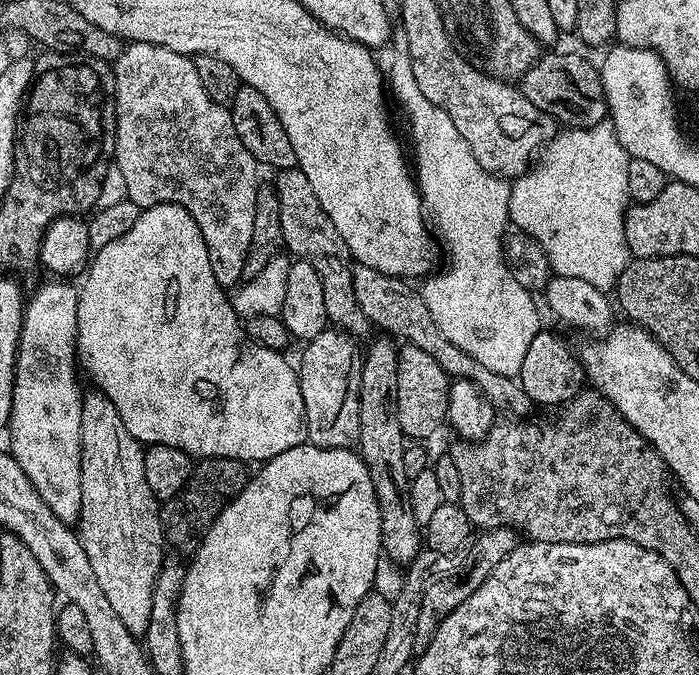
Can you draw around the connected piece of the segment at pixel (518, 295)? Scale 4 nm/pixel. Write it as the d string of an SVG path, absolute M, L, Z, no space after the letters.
M403 34L397 35L395 37L394 45L395 44L396 44L396 49L394 49L392 52L392 65L390 65L389 68L386 68L386 80L387 80L387 83L390 85L391 95L393 92L393 94L396 95L398 99L400 99L401 106L404 107L406 111L408 111L408 124L410 127L412 127L412 144L414 147L416 147L416 164L414 160L414 179L420 189L422 203L426 209L427 215L430 217L431 223L434 225L434 228L435 228L434 223L436 223L436 228L438 231L440 231L441 238L444 239L444 248L446 251L448 251L448 265L446 265L445 268L442 269L441 272L437 274L437 276L435 276L435 274L429 275L427 279L423 281L423 284L424 283L425 284L424 284L424 288L422 287L422 295L424 297L424 301L426 302L426 310L430 310L430 314L434 318L434 322L438 326L438 330L442 334L448 336L450 338L450 342L454 342L454 346L458 346L462 350L466 350L466 354L470 354L472 357L474 357L475 360L477 360L478 362L482 362L482 366L486 366L486 370L494 370L494 374L502 374L503 376L511 376L513 378L519 377L520 371L522 370L522 361L526 359L526 349L529 348L530 342L534 342L534 338L538 335L538 333L540 333L540 331L542 331L542 324L540 324L540 312L538 309L536 309L535 302L532 301L532 298L534 298L533 293L531 291L524 289L522 286L520 286L518 282L516 282L514 278L511 276L511 270L508 267L508 265L505 263L504 254L502 251L502 241L510 228L510 221L508 217L508 207L510 206L511 190L509 188L509 185L510 185L509 181L499 176L495 176L492 173L487 173L486 170L484 170L482 166L478 164L478 161L475 155L471 153L470 146L468 146L466 142L463 140L462 136L458 134L457 127L454 126L453 122L451 122L450 118L445 114L443 109L438 105L432 105L429 98L426 98L425 94L422 94L421 87L418 86L417 79L414 78L414 69L411 66L411 58L407 48L407 39L404 37Z

